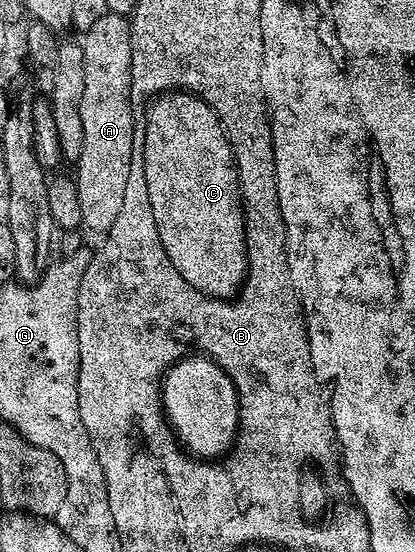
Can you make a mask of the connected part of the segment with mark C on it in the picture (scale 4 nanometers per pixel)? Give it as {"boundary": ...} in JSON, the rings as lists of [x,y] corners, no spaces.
{"boundary":[[[167,91],[151,100],[148,105],[150,114],[144,118],[146,134],[144,135],[144,177],[148,183],[148,201],[152,203],[152,215],[156,219],[156,227],[160,235],[159,244],[164,247],[166,260],[171,261],[176,271],[193,289],[198,289],[210,299],[230,299],[243,288],[246,271],[252,263],[246,258],[246,215],[242,203],[242,190],[238,179],[236,150],[230,143],[228,130],[222,118],[214,112],[214,108],[199,94],[193,91]]]}

